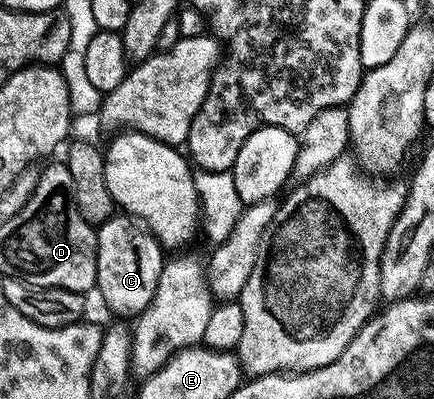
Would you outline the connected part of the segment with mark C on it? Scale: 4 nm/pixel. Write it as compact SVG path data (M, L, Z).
M113 213L112 217L107 218L96 230L96 290L101 300L114 313L121 314L124 318L135 319L148 307L150 300L154 300L154 288L158 288L158 276L162 276L165 261L166 254L160 241L143 222L130 214Z

